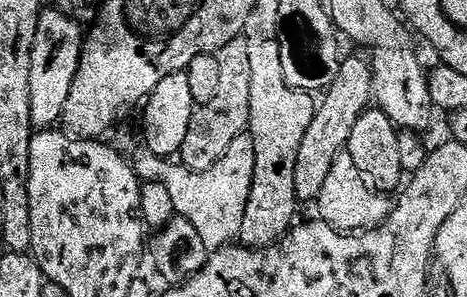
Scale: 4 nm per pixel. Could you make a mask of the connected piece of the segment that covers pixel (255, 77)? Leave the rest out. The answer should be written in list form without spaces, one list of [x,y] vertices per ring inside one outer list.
[[[278,41],[255,42],[249,56],[249,133],[255,149],[253,188],[249,192],[249,204],[245,208],[245,220],[241,224],[238,241],[253,250],[264,250],[280,242],[292,229],[295,218],[295,174],[297,148],[313,124],[317,102],[310,93],[294,90],[285,80],[281,68],[281,48]]]

